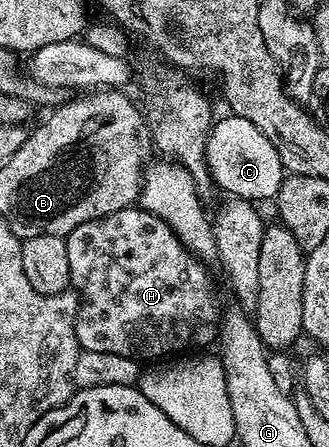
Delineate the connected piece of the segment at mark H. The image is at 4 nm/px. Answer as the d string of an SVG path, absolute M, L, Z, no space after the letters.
M135 205L125 207L108 217L100 217L96 221L88 221L84 225L76 225L72 233L66 236L68 245L68 265L70 284L73 290L79 294L78 316L74 322L76 329L76 341L83 351L92 353L117 353L120 357L137 359L139 361L162 361L167 357L177 356L179 353L190 353L195 349L206 349L211 342L217 340L220 330L220 310L218 303L214 300L214 283L210 280L210 275L206 272L207 264L198 256L193 255L189 249L176 237L176 233L160 217L142 210L141 206Z

